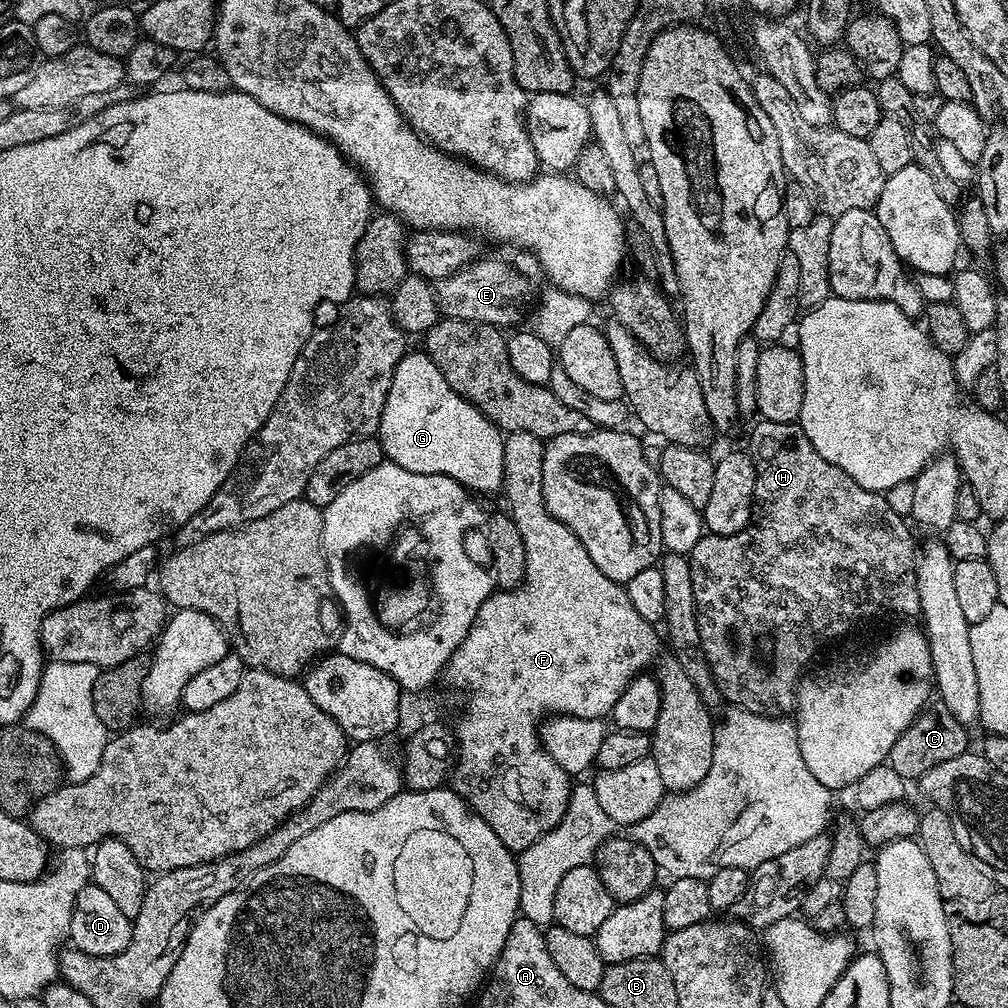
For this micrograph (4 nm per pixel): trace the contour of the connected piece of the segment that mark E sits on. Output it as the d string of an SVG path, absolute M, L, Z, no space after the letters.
M481 258L454 274L445 277L435 285L436 307L449 320L473 320L479 324L505 326L520 316L524 299L531 294L529 277L516 271L511 263L504 260Z

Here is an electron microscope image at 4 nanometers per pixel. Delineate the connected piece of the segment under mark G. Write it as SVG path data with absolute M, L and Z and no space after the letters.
M409 351L398 362L382 410L378 439L385 457L402 470L449 476L473 493L499 493L504 487L501 429L491 424L476 405L459 396L423 351Z

